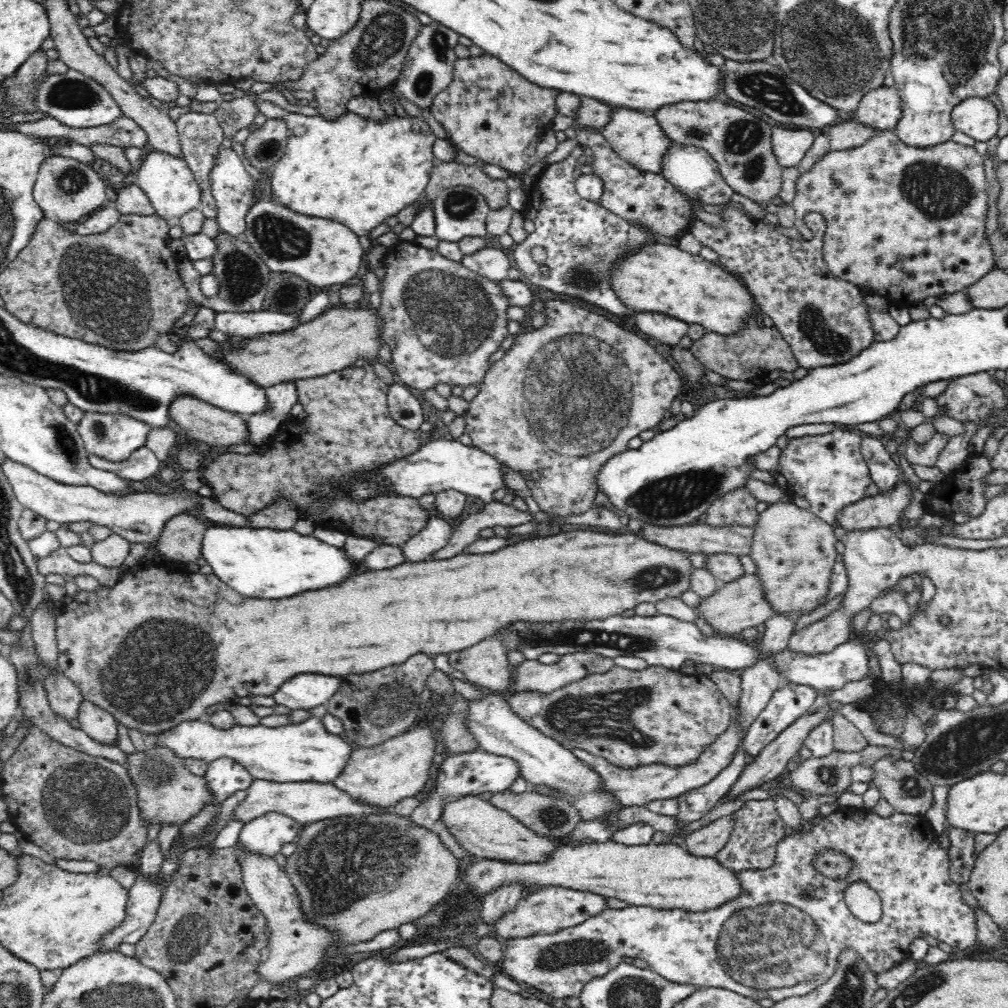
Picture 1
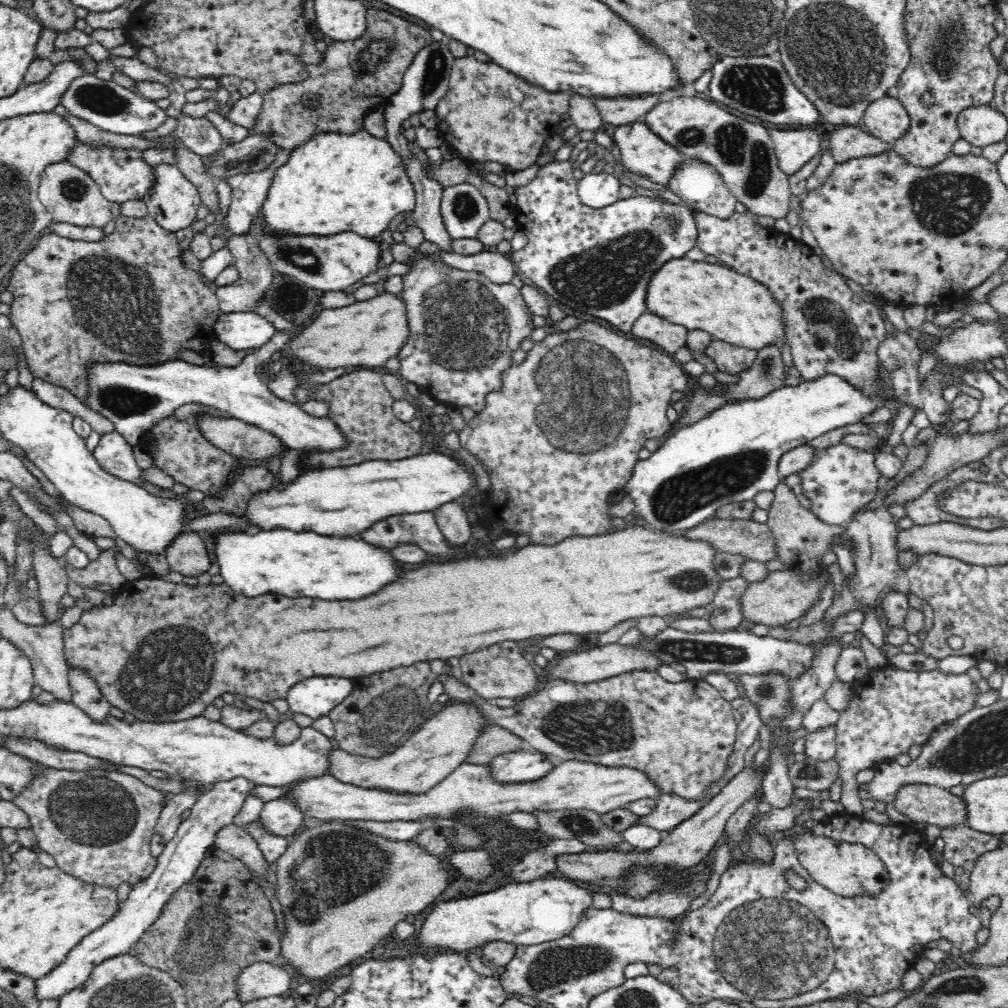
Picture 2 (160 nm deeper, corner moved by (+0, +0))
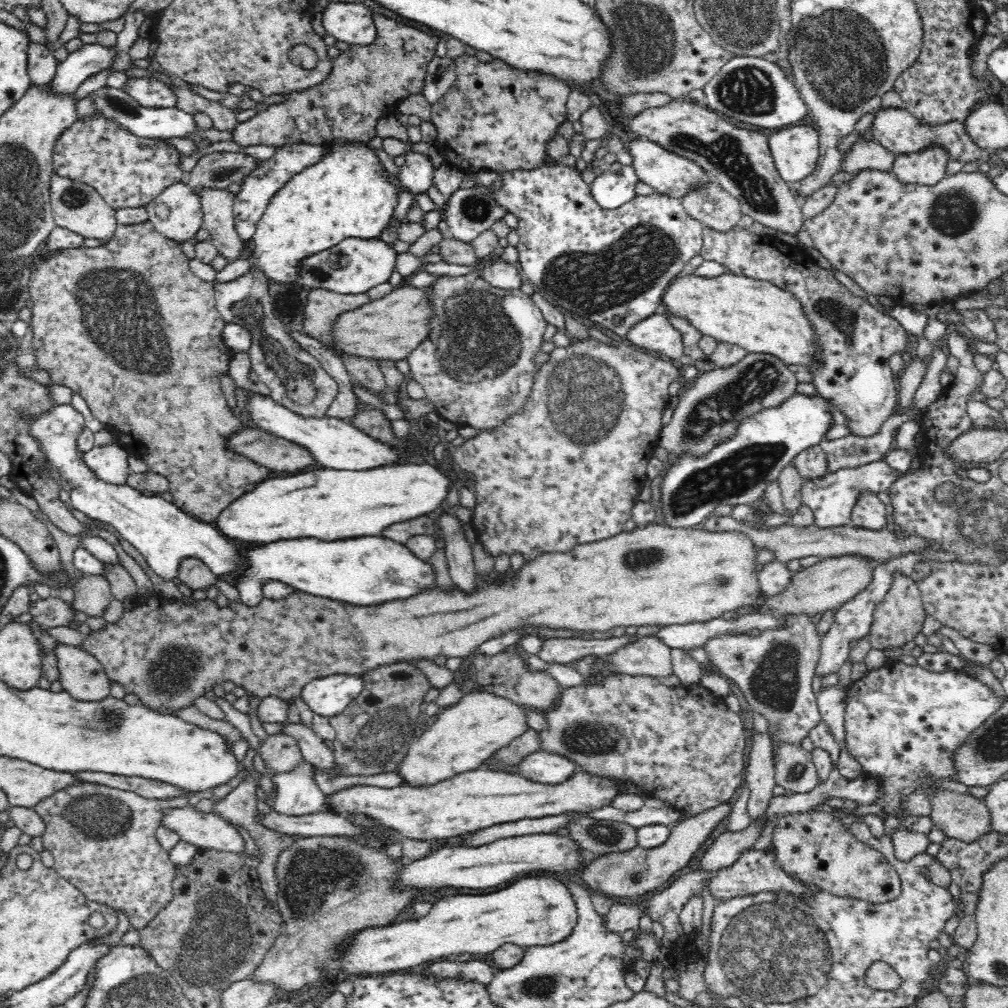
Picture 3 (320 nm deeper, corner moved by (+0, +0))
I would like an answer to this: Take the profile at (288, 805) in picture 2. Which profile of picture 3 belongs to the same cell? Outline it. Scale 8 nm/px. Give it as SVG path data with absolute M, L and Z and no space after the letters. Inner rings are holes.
M302 760L292 772L272 774L271 780L275 789L268 806L280 814L292 816L309 815L324 810L326 794L314 778L316 769L318 768L312 763Z

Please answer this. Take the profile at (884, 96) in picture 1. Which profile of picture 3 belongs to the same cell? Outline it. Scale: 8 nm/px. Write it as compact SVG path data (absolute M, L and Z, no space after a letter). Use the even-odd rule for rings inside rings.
M888 108L876 113L876 119L874 119L871 129L876 142L895 155L919 153L928 147L942 147L948 151L948 161L960 161L962 166L969 162L975 162L982 165L981 169L988 168L990 165L990 153L987 149L980 148L971 139L971 136L966 132L965 122L961 120L948 120L944 124L927 124L927 122L920 122L906 108Z

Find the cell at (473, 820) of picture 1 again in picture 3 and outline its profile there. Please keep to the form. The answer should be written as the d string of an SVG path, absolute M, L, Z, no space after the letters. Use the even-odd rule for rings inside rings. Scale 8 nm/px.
M726 801L717 807L705 810L693 817L687 816L681 823L672 826L668 840L656 848L644 848L636 845L626 852L617 852L598 857L588 863L580 874L580 878L588 884L590 890L604 893L608 897L628 898L636 900L649 892L656 892L658 887L666 884L670 876L690 864L696 852L702 848L702 842L708 840L710 832L730 814L730 804Z

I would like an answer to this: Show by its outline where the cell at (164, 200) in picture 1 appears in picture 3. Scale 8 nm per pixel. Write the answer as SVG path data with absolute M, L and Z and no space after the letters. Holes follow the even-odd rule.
M185 181L165 188L145 206L145 210L156 231L180 244L195 242L195 236L202 228L201 198Z

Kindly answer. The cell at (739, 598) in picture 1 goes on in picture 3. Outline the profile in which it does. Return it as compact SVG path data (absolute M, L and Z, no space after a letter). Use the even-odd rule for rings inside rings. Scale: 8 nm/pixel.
M859 555L823 558L814 566L794 572L784 592L773 597L764 596L759 607L762 610L772 608L777 617L782 614L814 615L817 612L838 609L869 587L876 567L874 561Z

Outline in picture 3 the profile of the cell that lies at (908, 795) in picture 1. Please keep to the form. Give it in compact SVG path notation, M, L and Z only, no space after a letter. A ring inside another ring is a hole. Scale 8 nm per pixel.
M948 789L938 791L928 799L932 805L934 827L943 830L950 838L973 843L994 831L990 809L983 799Z

